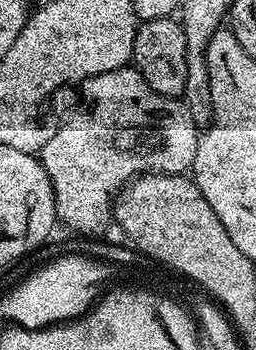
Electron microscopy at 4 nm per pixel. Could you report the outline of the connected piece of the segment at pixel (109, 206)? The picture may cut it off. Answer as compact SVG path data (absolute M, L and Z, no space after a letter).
M126 65L111 73L99 73L80 84L81 104L73 116L46 138L39 158L57 194L57 218L81 235L93 235L111 223L115 196L138 176L155 174L185 175L195 161L199 132L191 113L180 98L155 93L136 66Z

